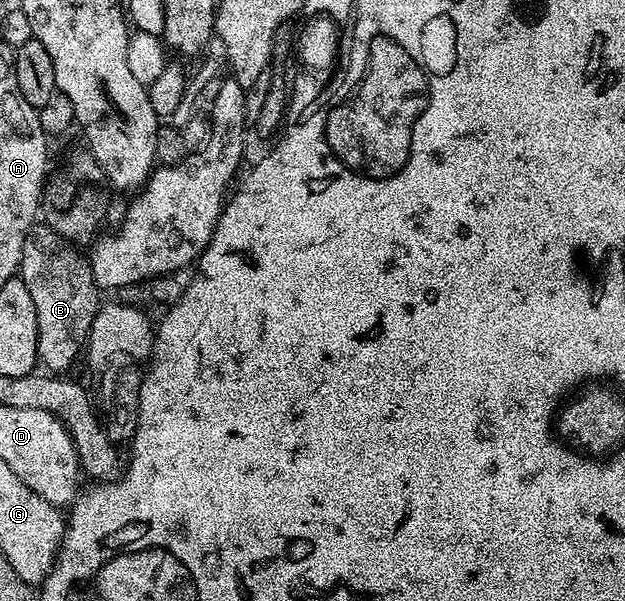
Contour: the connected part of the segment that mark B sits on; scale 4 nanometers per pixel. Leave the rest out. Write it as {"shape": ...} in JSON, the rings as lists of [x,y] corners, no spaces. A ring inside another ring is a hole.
{"shape":[[[44,223],[34,224],[23,243],[19,276],[23,283],[27,283],[27,292],[31,294],[31,300],[35,303],[35,323],[39,323],[37,359],[40,368],[53,375],[64,374],[64,369],[77,356],[79,358],[82,356],[83,346],[89,335],[89,328],[92,327],[92,321],[95,319],[99,308],[97,278],[93,276],[86,254],[80,253],[77,249],[80,248],[74,242],[69,241],[63,235],[59,235]]]}

